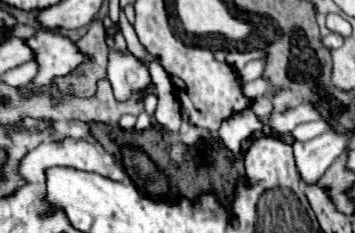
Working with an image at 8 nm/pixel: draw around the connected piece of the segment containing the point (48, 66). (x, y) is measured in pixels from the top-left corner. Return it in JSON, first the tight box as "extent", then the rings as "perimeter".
{"extent":[24,30,84,92],"perimeter":[[[38,30],[34,38],[26,40],[26,44],[36,52],[36,62],[40,64],[40,72],[28,86],[24,86],[24,92],[30,86],[40,88],[48,84],[52,78],[68,74],[84,60],[84,56],[78,54],[78,50],[74,48],[74,42],[56,32]]]}

